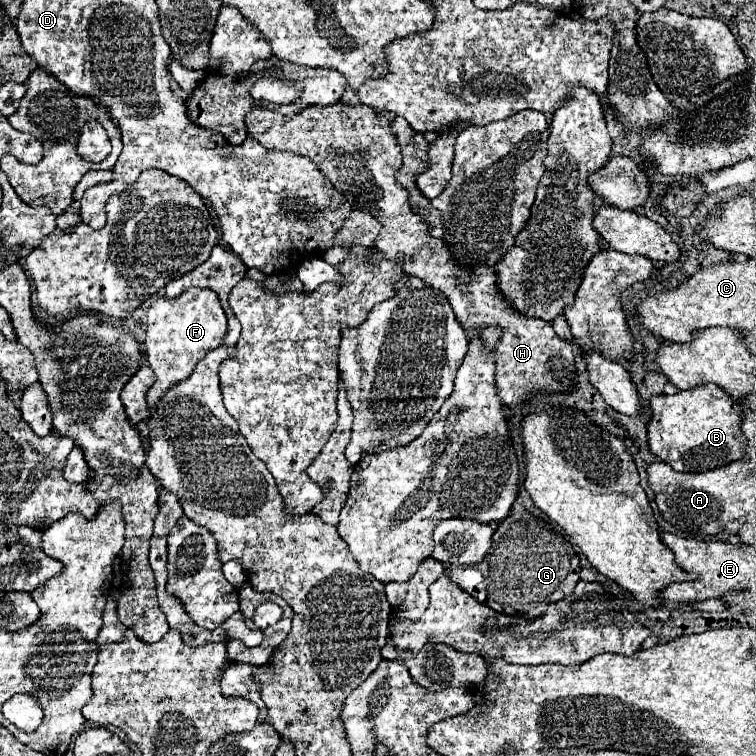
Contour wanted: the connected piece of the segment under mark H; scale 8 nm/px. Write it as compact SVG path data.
M328 105L328 107L306 107L302 113L284 117L280 113L274 113L270 109L254 107L246 115L246 127L248 135L254 137L258 143L262 143L268 149L286 149L296 151L298 155L310 157L316 167L334 183L334 187L348 199L352 209L366 211L382 225L380 235L376 237L376 247L384 251L384 255L404 255L400 263L406 274L418 277L427 286L440 289L446 295L450 307L456 313L456 319L462 323L464 331L472 331L474 327L492 327L498 325L502 329L500 343L496 343L496 391L498 399L504 407L508 407L512 413L520 413L522 405L528 403L538 393L570 393L576 387L576 355L572 351L570 343L564 343L554 333L552 325L542 323L542 319L528 319L508 307L508 303L502 299L502 295L496 289L496 273L492 267L462 267L454 261L452 251L442 239L434 239L430 235L430 225L426 219L422 219L418 213L412 211L408 201L408 191L396 181L396 171L402 167L402 153L400 147L396 147L396 139L392 139L388 131L388 119L382 115L376 115L372 107L366 105Z

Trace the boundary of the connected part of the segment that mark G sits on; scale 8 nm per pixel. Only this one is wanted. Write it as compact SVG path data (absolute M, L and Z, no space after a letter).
M526 511L514 513L498 525L484 563L478 563L478 567L450 567L448 577L496 613L536 619L546 613L548 603L574 593L580 581L580 561L572 543L560 531Z

